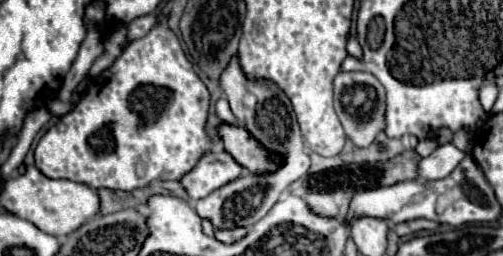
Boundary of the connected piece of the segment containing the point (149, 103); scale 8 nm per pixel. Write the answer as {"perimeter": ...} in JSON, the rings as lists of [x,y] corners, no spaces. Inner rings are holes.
{"perimeter":[[[155,25],[145,37],[131,41],[123,53],[115,59],[115,63],[103,71],[99,77],[95,77],[89,85],[87,85],[87,93],[85,97],[79,101],[79,105],[65,117],[59,119],[57,125],[53,125],[43,139],[39,141],[37,149],[35,149],[35,165],[37,169],[41,169],[47,177],[51,179],[71,179],[71,181],[79,181],[85,183],[93,189],[97,187],[109,187],[109,189],[123,189],[123,191],[133,191],[137,187],[145,187],[149,185],[153,179],[181,179],[187,171],[191,171],[195,167],[195,163],[201,159],[203,153],[211,151],[211,141],[205,133],[205,123],[207,123],[207,111],[209,111],[209,93],[207,87],[203,85],[203,81],[197,77],[197,73],[193,71],[193,65],[187,61],[179,39],[175,37],[175,33],[167,27],[167,25]]]}

